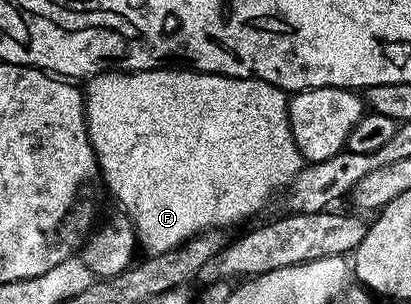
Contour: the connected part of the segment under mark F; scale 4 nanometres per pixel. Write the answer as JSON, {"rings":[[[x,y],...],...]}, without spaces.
{"rings":[[[165,66],[162,68],[155,68],[149,72],[99,72],[97,76],[91,77],[87,81],[88,88],[83,89],[84,94],[84,117],[86,118],[86,126],[88,127],[88,137],[90,138],[90,146],[94,150],[96,155],[96,164],[100,167],[100,174],[103,183],[108,183],[108,188],[113,192],[114,195],[120,199],[120,204],[123,211],[126,213],[129,220],[132,221],[139,243],[142,245],[145,253],[157,254],[159,252],[169,252],[174,250],[179,244],[184,244],[190,238],[194,238],[200,232],[207,232],[209,230],[228,230],[231,224],[240,224],[243,220],[248,220],[251,216],[256,216],[264,207],[268,204],[268,199],[277,192],[277,194],[283,193],[287,189],[288,185],[291,184],[295,176],[298,175],[300,169],[304,167],[306,161],[301,156],[298,146],[294,142],[294,138],[290,134],[290,124],[288,122],[288,96],[286,95],[283,88],[276,88],[273,84],[267,84],[264,80],[250,79],[243,80],[237,76],[216,76],[213,72],[194,72],[191,70],[177,70],[172,66]]]}

